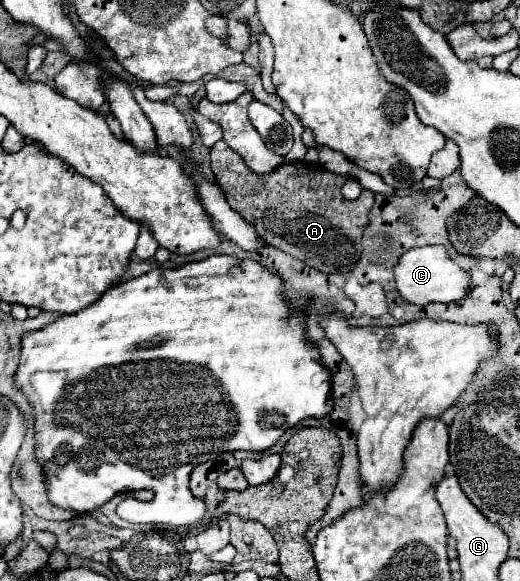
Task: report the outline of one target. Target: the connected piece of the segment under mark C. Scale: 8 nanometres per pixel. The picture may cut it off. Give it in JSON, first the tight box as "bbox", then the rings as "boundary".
{"bbox":[396,245,472,305],"boundary":[[[430,245],[430,247],[414,247],[410,251],[406,251],[396,269],[396,289],[400,291],[400,295],[416,305],[426,305],[426,303],[452,303],[452,301],[460,301],[468,295],[470,287],[472,287],[472,277],[468,271],[464,271],[462,267],[458,267],[446,253],[446,249],[442,245]]]}

